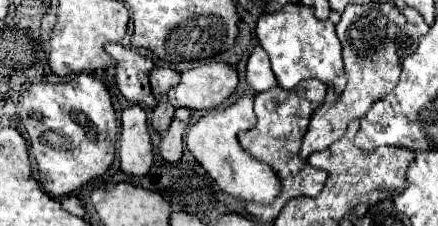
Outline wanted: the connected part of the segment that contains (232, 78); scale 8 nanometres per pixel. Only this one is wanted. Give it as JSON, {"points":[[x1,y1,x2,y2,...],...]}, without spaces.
{"points":[[209,61,181,75,181,83,175,85,167,95,173,107,189,109,213,109,227,101,239,85,239,75,235,67]]}

